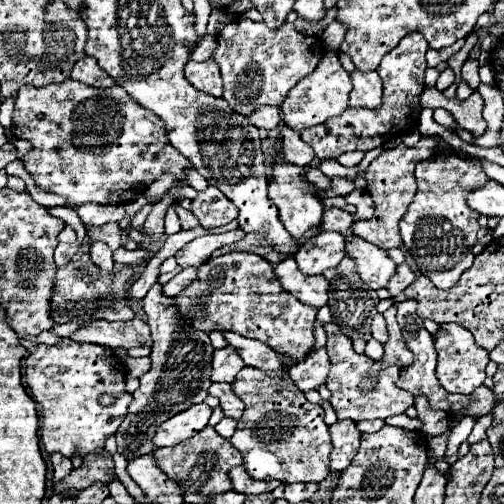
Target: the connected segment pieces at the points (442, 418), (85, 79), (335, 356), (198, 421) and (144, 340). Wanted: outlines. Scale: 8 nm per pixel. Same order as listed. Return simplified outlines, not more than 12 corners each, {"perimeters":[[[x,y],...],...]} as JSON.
{"perimeters":[[[416,398],[418,418],[422,432],[438,436],[446,432],[448,414],[432,410],[428,400]],[[86,56],[72,68],[72,80],[94,88],[112,88],[94,58]],[[324,324],[332,362],[326,386],[338,420],[402,414],[412,394],[396,386],[398,366],[362,390],[374,360],[356,354],[336,324]],[[190,406],[162,422],[154,446],[176,446],[208,426],[212,408]],[[142,318],[94,320],[72,334],[76,342],[108,348],[152,346]]]}

